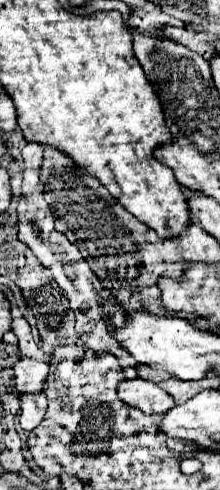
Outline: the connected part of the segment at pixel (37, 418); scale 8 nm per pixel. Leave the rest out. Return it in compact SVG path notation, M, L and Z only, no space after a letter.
M44 393L20 395L20 425L24 431L32 431L36 425L40 425L44 413L46 413Z

